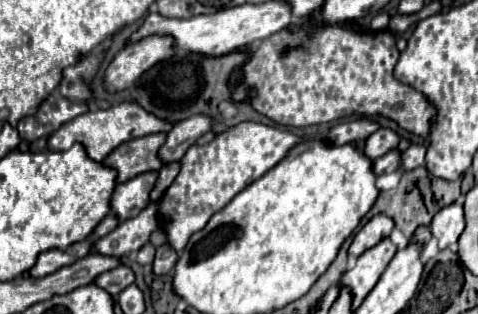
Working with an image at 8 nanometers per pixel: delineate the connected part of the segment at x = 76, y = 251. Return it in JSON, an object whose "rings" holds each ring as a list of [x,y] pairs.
{"rings":[[[91,241],[75,243],[75,245],[71,245],[71,247],[63,249],[63,251],[61,249],[43,251],[43,253],[39,253],[37,263],[29,269],[29,273],[31,273],[31,277],[45,277],[49,273],[55,273],[61,267],[73,265],[75,261],[87,257],[91,251],[93,251],[93,243]]]}

